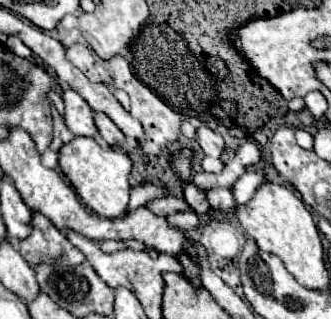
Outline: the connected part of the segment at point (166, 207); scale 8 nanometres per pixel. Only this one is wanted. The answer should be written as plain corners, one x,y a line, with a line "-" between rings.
170,197
152,200
146,207
149,208
154,214
159,216
168,216
177,212
184,211
188,204
184,199

